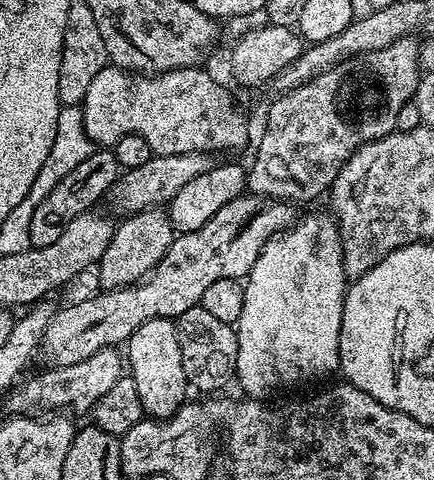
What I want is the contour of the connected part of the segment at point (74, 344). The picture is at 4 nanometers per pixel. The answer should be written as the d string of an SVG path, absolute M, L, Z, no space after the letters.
M243 195L232 199L232 203L224 203L224 207L220 207L220 211L216 211L216 215L212 215L212 219L204 223L204 227L196 227L196 231L177 234L164 259L156 263L154 272L143 281L124 289L98 291L95 297L86 297L75 305L64 306L59 313L55 312L48 323L48 331L44 331L41 356L42 354L46 356L51 366L72 367L72 363L84 363L84 359L96 355L96 351L101 349L125 346L136 331L136 327L148 323L148 319L157 317L176 319L184 315L184 311L201 302L204 291L208 291L210 284L216 283L219 279L233 277L242 279L250 274L266 244L293 227L296 220L293 208L295 209L295 206L289 200L271 199L265 195Z

